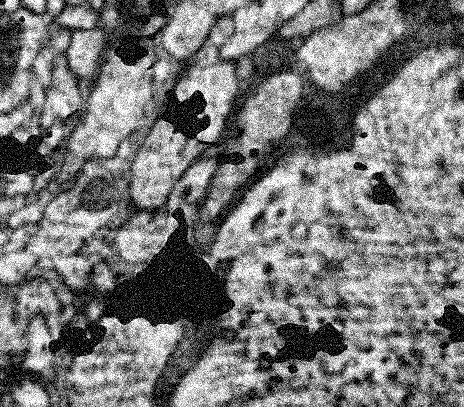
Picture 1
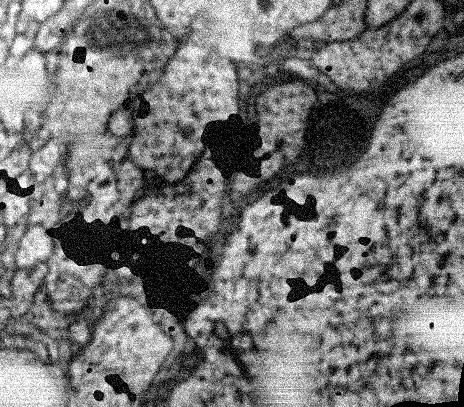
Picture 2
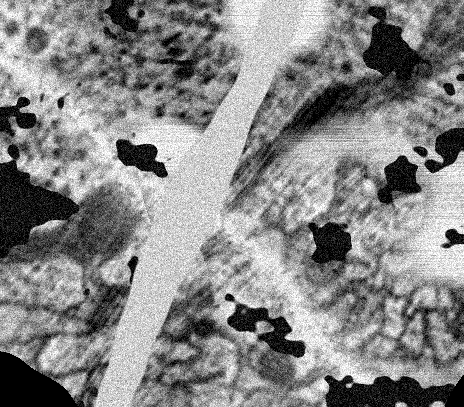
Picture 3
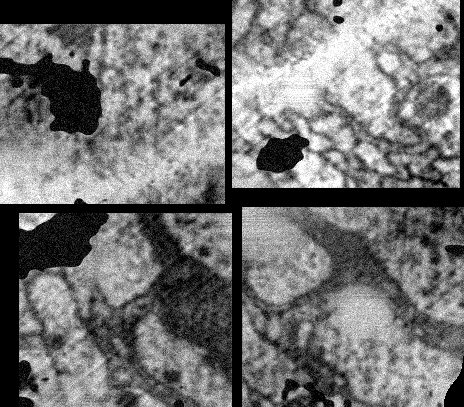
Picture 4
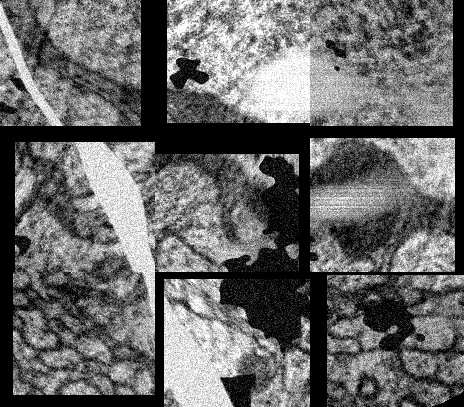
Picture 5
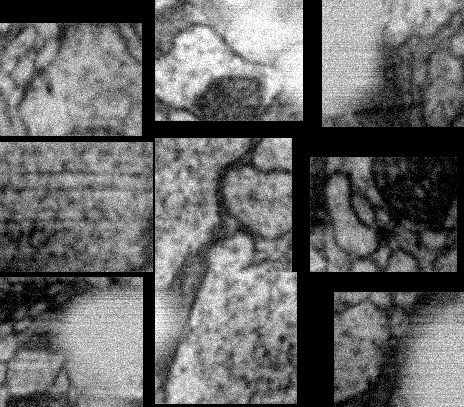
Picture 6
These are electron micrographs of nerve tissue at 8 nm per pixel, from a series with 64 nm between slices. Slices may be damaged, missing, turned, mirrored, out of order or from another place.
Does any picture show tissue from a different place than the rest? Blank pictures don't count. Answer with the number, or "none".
6

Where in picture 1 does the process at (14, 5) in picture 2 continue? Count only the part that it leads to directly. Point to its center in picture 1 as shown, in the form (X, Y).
(16, 38)

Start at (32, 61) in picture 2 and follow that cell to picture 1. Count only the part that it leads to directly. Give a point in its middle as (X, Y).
(65, 97)

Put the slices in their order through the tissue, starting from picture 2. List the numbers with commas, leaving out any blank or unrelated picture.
2, 4, 5, 3, 1

